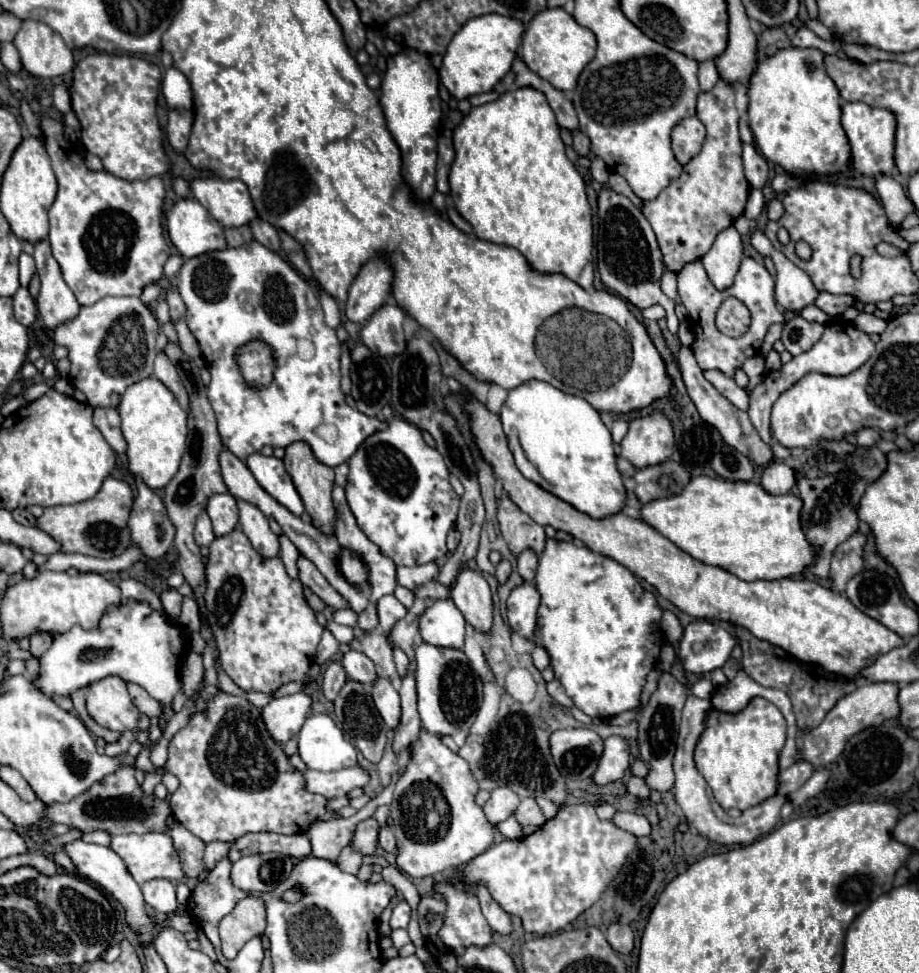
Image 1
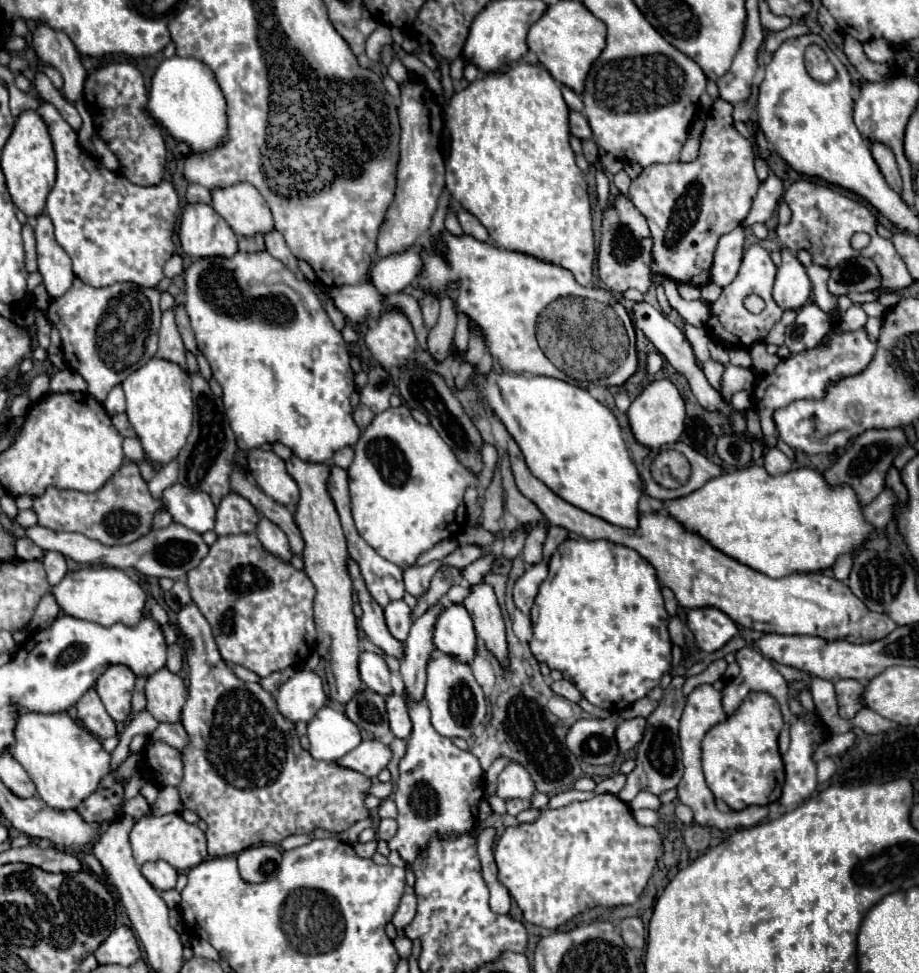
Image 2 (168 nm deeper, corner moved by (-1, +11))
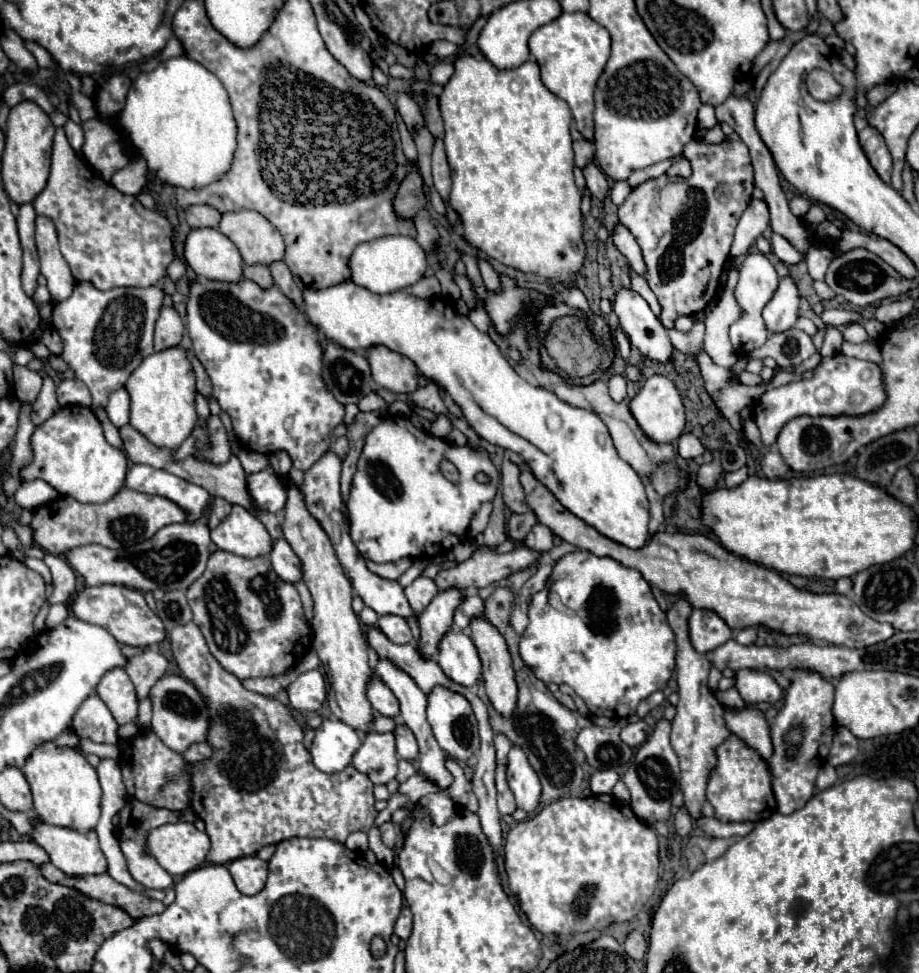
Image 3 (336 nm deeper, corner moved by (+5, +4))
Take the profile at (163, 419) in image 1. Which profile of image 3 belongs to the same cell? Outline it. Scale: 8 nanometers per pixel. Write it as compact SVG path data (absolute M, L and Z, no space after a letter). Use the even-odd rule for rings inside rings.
M182 346L154 352L144 358L124 388L130 394L130 426L146 436L154 446L176 450L190 436L198 420L194 406L196 382Z

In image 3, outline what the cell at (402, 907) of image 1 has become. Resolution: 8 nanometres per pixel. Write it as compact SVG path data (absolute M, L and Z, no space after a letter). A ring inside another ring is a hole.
M404 906L398 920L396 920L396 924L394 924L394 934L402 940L408 940L410 932L412 932L412 912L410 912L408 906Z

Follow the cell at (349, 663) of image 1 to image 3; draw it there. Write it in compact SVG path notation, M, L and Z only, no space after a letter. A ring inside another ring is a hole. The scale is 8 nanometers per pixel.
M372 676L370 682L368 682L368 688L366 688L366 694L368 694L368 700L372 704L372 708L382 714L382 716L398 716L400 712L400 706L398 706L398 700L396 696L392 696L392 692L388 692L388 686L386 684L380 684L380 678Z

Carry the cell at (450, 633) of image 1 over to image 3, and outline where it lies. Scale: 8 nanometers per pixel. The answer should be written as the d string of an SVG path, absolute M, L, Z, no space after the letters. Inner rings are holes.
M448 630L438 644L438 664L442 672L456 684L472 686L480 680L480 658L476 646L466 632Z

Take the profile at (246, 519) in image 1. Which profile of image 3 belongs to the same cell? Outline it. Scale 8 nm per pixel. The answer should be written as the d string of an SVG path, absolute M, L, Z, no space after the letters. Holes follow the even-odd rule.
M280 538L272 544L272 552L268 554L274 572L284 580L284 582L298 582L302 580L302 568L300 568L300 560L298 556L292 552L290 544Z

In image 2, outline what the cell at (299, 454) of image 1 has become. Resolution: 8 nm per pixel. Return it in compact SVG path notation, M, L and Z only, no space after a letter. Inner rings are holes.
M290 457L286 461L286 469L292 479L300 487L300 501L296 509L296 525L304 539L304 571L308 579L316 587L314 599L314 621L317 631L316 651L325 660L326 678L330 697L346 705L354 695L360 693L360 673L358 673L358 657L360 649L360 635L358 635L358 619L352 611L352 579L348 573L348 549L346 539L338 521L338 513L330 495L326 493L326 477L330 475L328 465L306 463L298 457Z

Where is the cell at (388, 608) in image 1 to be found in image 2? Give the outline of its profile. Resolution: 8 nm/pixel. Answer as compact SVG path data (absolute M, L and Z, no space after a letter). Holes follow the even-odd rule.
M392 601L390 605L384 607L384 615L386 615L386 625L390 633L398 641L406 641L412 625L412 609L404 601Z

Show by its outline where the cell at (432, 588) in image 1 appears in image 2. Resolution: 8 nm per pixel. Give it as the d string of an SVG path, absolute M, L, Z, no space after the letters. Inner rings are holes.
M454 585L452 589L450 589L450 593L446 593L446 601L452 605L452 603L462 603L466 597L468 597L468 593L470 593L470 589L468 587L462 587L462 585Z

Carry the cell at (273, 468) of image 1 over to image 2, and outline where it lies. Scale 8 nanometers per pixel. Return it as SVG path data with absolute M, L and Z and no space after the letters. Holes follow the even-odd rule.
M262 449L248 451L246 469L268 497L286 505L294 513L294 505L298 503L298 485L288 475L284 461L276 453Z

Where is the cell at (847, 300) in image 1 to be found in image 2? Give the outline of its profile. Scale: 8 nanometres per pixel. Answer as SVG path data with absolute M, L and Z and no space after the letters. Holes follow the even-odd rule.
M854 257L854 259L830 269L828 291L834 297L846 295L850 291L868 293L868 291L878 291L880 281L882 281L880 271L872 259Z

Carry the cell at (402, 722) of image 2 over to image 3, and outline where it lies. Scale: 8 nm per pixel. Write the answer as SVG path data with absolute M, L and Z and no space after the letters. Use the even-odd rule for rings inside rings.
M398 724L396 730L394 730L394 736L396 736L398 756L404 758L404 760L416 760L416 756L418 756L418 744L416 744L416 738L410 732L410 728L406 724Z

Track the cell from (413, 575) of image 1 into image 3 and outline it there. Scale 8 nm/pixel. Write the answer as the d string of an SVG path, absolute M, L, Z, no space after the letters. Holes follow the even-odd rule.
M418 576L412 584L408 584L404 588L404 594L406 594L412 610L416 614L420 614L430 604L430 600L438 594L438 588L436 588L434 580L430 580L426 576Z

